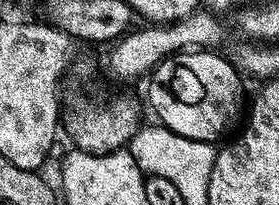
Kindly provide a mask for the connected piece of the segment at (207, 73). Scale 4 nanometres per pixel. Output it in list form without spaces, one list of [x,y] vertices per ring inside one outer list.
[[[203,49],[198,53],[173,55],[163,60],[147,87],[147,99],[162,126],[191,141],[212,145],[218,144],[218,139],[225,138],[235,126],[238,128],[245,115],[244,76],[232,60],[230,63],[215,54],[219,53]]]

